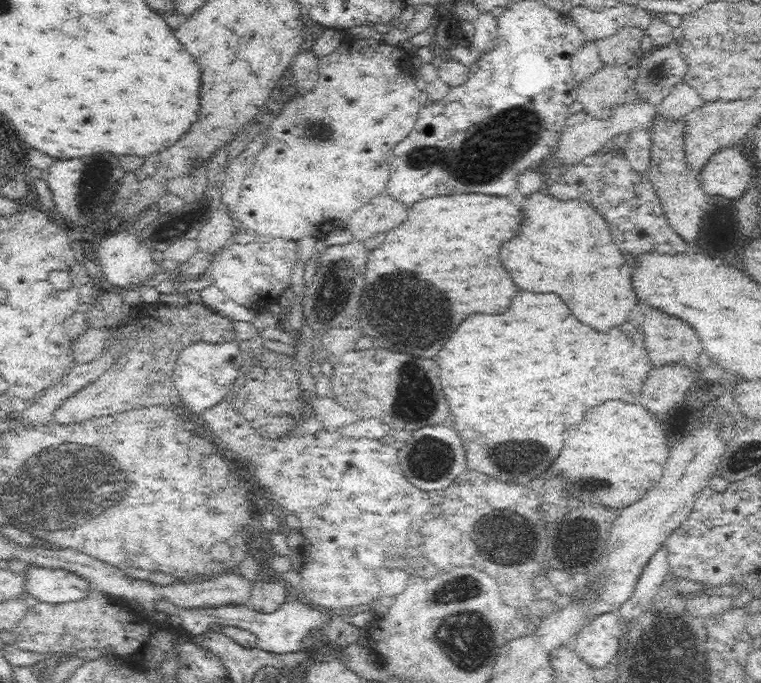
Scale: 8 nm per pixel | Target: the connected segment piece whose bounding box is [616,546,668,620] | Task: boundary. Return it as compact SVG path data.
M660 546L658 552L643 566L642 573L634 588L634 593L617 609L621 619L634 619L646 610L647 605L653 600L653 595L658 593L664 576L668 572L668 550Z

